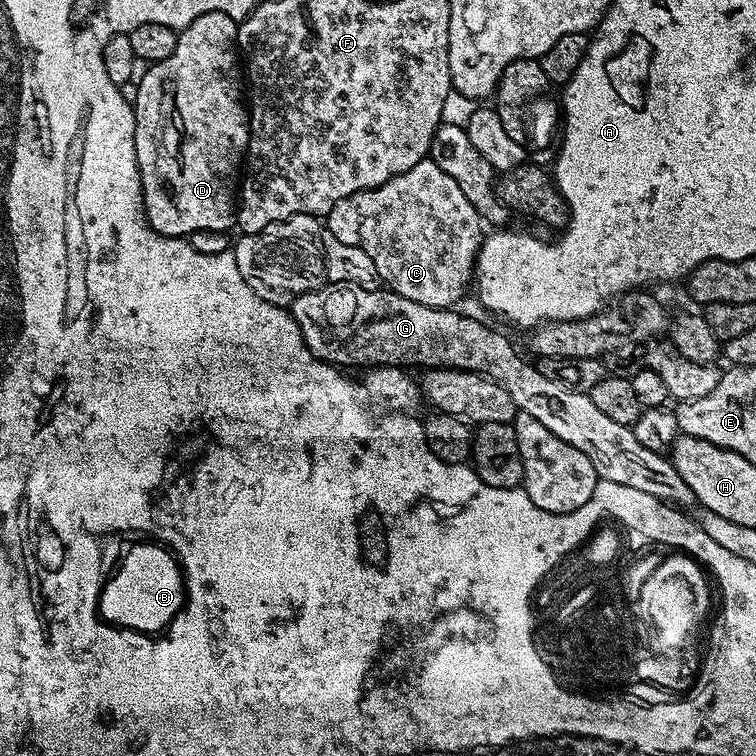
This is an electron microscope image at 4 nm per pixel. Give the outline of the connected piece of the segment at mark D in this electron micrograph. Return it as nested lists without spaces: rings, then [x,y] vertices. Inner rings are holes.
[[[207,12],[198,18],[194,18],[194,22],[190,22],[184,28],[179,29],[174,52],[165,60],[157,60],[149,63],[147,67],[145,67],[148,69],[145,70],[144,77],[141,78],[140,85],[136,88],[136,100],[134,96],[134,111],[136,113],[136,133],[134,134],[134,142],[136,143],[136,160],[140,164],[140,190],[143,193],[144,219],[148,221],[148,225],[151,226],[154,231],[163,236],[179,236],[181,238],[187,238],[187,236],[194,234],[198,230],[218,230],[219,232],[228,232],[236,223],[236,209],[238,204],[234,197],[238,192],[238,169],[241,167],[242,157],[248,150],[248,104],[246,103],[246,88],[242,83],[242,68],[238,63],[238,45],[236,42],[237,27],[237,21],[230,19],[225,12]]]

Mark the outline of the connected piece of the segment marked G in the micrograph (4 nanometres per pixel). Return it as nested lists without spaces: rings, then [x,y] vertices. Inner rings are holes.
[[[331,282],[321,284],[313,292],[303,292],[290,304],[290,315],[300,328],[304,345],[318,360],[325,360],[341,370],[424,364],[428,368],[461,368],[464,372],[481,372],[483,376],[498,382],[506,390],[506,394],[514,398],[517,409],[523,415],[538,418],[538,422],[542,422],[542,426],[550,430],[550,434],[562,438],[562,442],[574,446],[574,450],[582,450],[582,454],[586,454],[586,458],[594,462],[594,470],[599,479],[618,482],[618,486],[631,486],[633,490],[642,490],[642,494],[654,494],[654,498],[673,506],[693,503],[690,486],[682,482],[682,474],[674,470],[667,455],[646,450],[646,446],[642,446],[642,442],[634,438],[629,425],[613,422],[608,415],[602,414],[602,410],[598,410],[598,406],[594,406],[592,399],[585,393],[566,390],[566,386],[558,386],[558,382],[546,378],[546,374],[542,374],[535,363],[531,364],[520,357],[519,350],[502,333],[494,332],[482,321],[456,311],[460,310],[422,306],[383,287],[362,290],[362,286]]]

